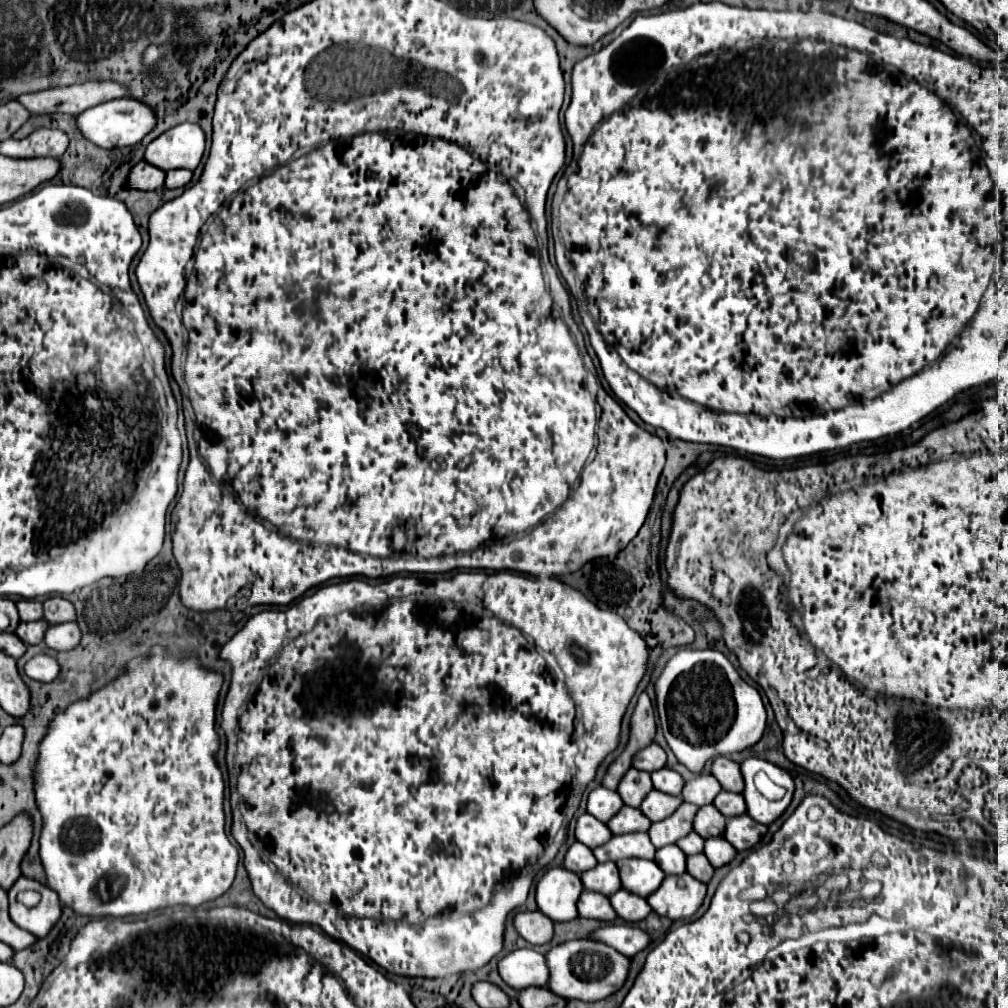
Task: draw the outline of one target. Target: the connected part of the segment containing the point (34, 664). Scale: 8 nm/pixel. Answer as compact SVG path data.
M36 655L32 657L26 665L24 665L24 673L34 679L34 681L42 681L42 683L48 683L48 681L54 681L56 675L60 673L58 671L58 661L50 655Z

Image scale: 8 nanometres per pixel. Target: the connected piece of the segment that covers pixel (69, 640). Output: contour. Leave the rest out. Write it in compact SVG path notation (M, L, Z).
M58 623L50 625L44 633L44 643L54 651L68 651L80 643L80 629L72 623Z

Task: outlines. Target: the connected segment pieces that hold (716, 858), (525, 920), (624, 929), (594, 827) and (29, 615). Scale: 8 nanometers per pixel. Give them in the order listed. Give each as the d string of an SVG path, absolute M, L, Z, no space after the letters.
M710 837L704 841L704 855L712 863L712 867L722 867L732 861L736 849L724 837Z
M526 911L526 913L516 913L514 917L514 927L520 937L524 937L532 945L544 945L552 939L554 927L552 919L546 917L542 911Z
M610 923L610 925L598 927L588 935L588 939L600 941L626 957L634 957L650 943L650 937L642 929L638 929L636 925L632 927L628 923Z
M584 813L584 815L578 817L578 821L576 821L576 839L580 843L594 849L596 845L602 845L604 841L608 841L608 837L612 837L612 833L606 829L606 823L598 821L590 813Z
M22 599L22 601L16 603L16 607L18 607L20 621L38 621L38 619L42 619L42 603L40 601Z

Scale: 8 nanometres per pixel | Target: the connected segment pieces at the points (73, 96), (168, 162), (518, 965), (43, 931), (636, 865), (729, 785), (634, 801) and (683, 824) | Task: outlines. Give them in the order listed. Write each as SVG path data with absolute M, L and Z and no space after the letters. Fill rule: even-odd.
M90 81L88 85L72 85L72 87L56 87L38 93L26 93L16 97L20 105L24 105L32 115L36 113L70 113L78 115L84 109L100 105L108 99L126 97L128 91L120 89L120 85L112 85L106 81L104 85Z
M182 123L146 147L144 159L164 171L170 169L196 169L204 155L206 135L196 123Z
M518 949L508 953L498 963L500 977L514 989L524 987L544 987L548 979L548 967L544 965L544 955L532 949Z
M20 877L12 885L12 889L8 891L8 899L10 899L10 917L12 917L12 921L20 929L24 929L24 931L28 931L28 933L32 933L36 937L46 937L48 931L52 929L52 925L62 915L62 907L58 903L56 891L48 889L46 885L42 885L38 881L26 879L26 877ZM26 889L34 889L34 891L38 891L42 895L42 899L40 899L38 905L26 907L24 903L20 903L16 899L16 895L20 891L26 891Z
M620 859L616 865L620 869L622 887L640 897L654 893L666 877L664 871L650 859Z
M716 757L712 761L712 775L718 779L722 789L740 793L744 789L744 781L740 781L740 767L738 763L726 759L726 757Z
M628 769L626 775L620 779L618 785L618 795L622 797L622 801L630 807L638 807L642 797L646 797L646 793L652 789L652 781L650 781L650 773L646 771L638 771L638 769Z
M684 801L670 817L652 823L648 829L650 841L654 847L664 847L676 843L680 837L688 835L692 831L692 817L696 815L696 805Z

